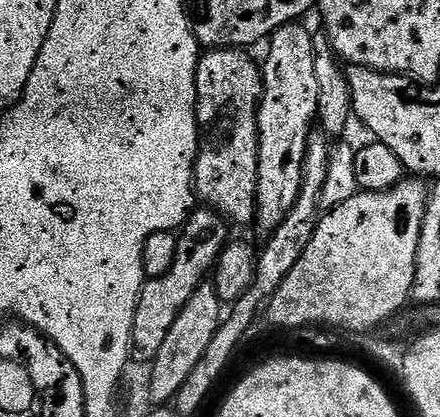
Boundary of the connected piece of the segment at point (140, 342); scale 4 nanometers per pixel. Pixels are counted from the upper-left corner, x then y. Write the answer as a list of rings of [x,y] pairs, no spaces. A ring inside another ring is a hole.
[[[209,208],[195,209],[178,234],[176,260],[172,260],[172,268],[168,268],[164,276],[142,283],[140,300],[136,304],[136,316],[132,320],[130,341],[130,356],[135,363],[138,361],[149,364],[154,361],[156,352],[160,352],[172,324],[176,324],[176,316],[180,316],[184,304],[192,300],[192,292],[199,290],[213,271],[222,247],[228,241],[226,229],[228,223],[221,214]]]

